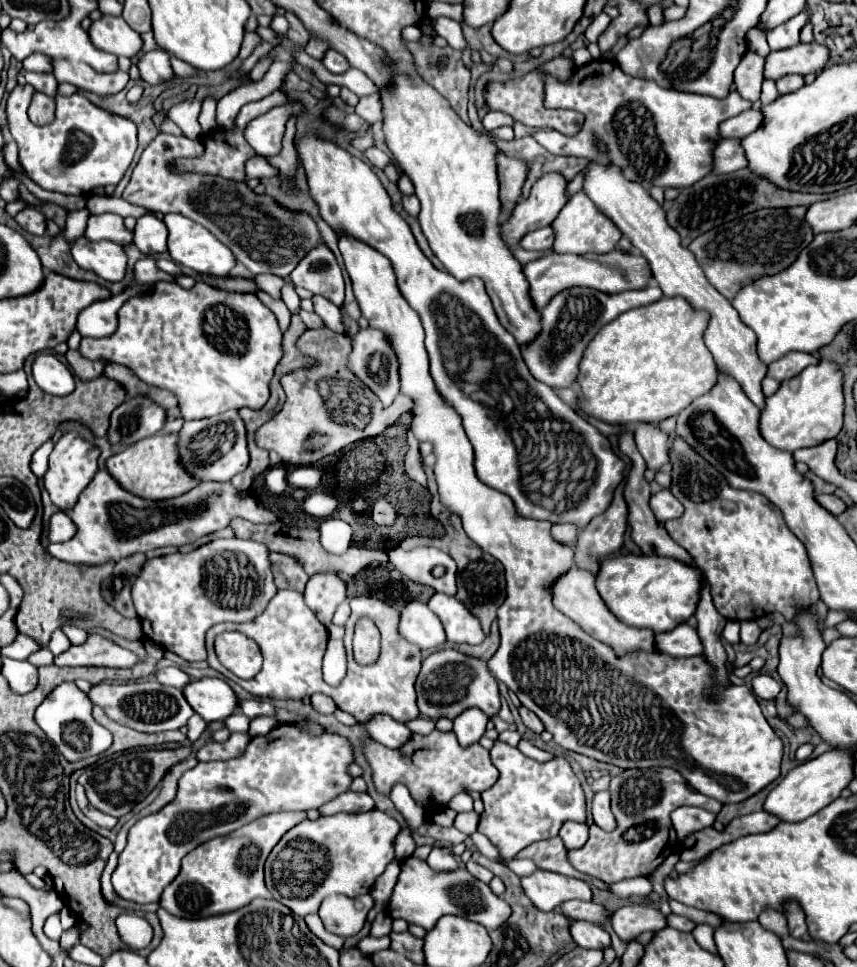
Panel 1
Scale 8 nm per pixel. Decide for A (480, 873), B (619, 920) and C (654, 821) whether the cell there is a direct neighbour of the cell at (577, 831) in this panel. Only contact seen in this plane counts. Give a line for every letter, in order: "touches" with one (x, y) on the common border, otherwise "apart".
A: apart
B: apart
C: touches (584, 844)

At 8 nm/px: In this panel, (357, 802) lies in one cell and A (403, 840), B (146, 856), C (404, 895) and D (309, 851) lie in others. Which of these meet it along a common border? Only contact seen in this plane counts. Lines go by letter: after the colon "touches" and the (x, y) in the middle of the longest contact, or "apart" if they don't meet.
A: apart
B: touches (333, 799)
C: apart
D: touches (348, 812)

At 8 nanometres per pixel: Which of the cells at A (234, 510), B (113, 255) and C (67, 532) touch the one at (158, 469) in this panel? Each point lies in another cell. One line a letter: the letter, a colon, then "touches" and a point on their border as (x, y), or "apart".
A: touches (145, 497)
B: apart
C: apart

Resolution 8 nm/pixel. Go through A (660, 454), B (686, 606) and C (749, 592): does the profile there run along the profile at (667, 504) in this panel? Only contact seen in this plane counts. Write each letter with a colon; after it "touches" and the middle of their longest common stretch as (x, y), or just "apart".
A: apart
B: apart
C: touches (680, 503)

